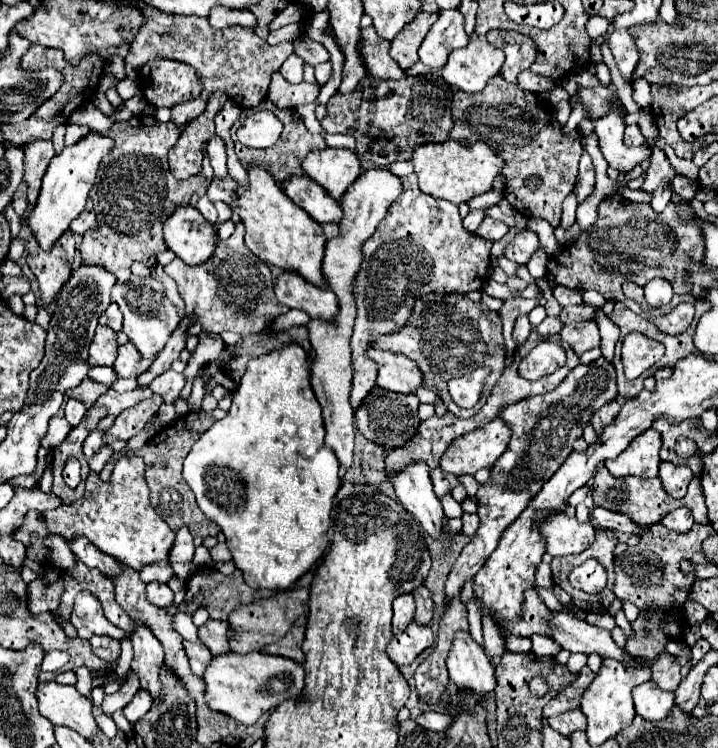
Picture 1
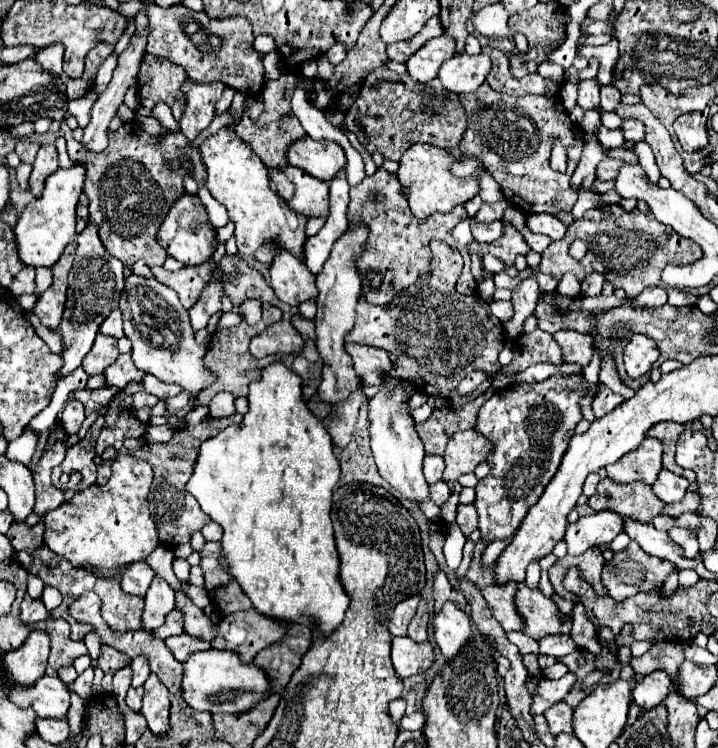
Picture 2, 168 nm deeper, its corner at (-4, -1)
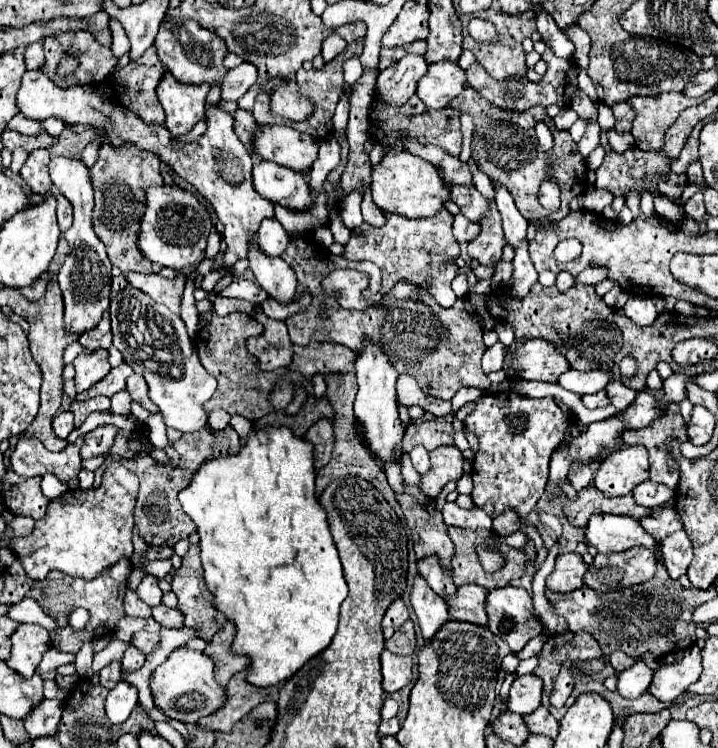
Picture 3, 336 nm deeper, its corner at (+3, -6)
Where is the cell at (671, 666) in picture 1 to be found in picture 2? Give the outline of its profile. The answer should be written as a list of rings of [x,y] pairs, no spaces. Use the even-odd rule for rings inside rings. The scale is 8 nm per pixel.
[[[659,641],[649,647],[649,651],[639,657],[631,659],[631,667],[637,671],[637,675],[647,675],[651,671],[667,671],[671,679],[675,679],[679,665],[683,663],[683,645],[681,643],[671,643],[671,641]]]

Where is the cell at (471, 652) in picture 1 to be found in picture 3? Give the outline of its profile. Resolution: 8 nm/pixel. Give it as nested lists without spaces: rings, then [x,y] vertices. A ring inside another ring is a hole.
[[[416,576],[416,580],[414,580],[410,600],[412,600],[412,608],[418,616],[422,636],[426,640],[430,640],[432,634],[436,634],[442,628],[442,624],[448,624],[448,620],[450,620],[448,604],[444,604],[444,598],[434,594],[420,576]]]

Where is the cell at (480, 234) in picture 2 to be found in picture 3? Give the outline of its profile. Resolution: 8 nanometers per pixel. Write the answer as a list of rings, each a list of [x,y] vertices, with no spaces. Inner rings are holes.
[[[462,214],[456,216],[456,220],[454,220],[454,238],[458,242],[472,242],[478,234],[480,234],[480,224],[470,222],[470,226],[468,226],[468,218],[464,218]]]

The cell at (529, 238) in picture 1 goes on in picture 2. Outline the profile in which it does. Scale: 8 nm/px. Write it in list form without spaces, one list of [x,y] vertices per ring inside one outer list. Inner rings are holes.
[[[505,225],[503,235],[489,245],[489,253],[499,257],[507,267],[514,265],[515,257],[519,253],[525,255],[527,251],[529,251],[529,247],[527,247],[523,235],[513,225]]]

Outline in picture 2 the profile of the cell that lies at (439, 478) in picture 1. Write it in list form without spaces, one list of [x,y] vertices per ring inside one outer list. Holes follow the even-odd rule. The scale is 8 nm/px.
[[[425,455],[423,459],[423,475],[427,479],[427,483],[437,483],[441,481],[441,473],[443,473],[443,457],[441,455]]]

